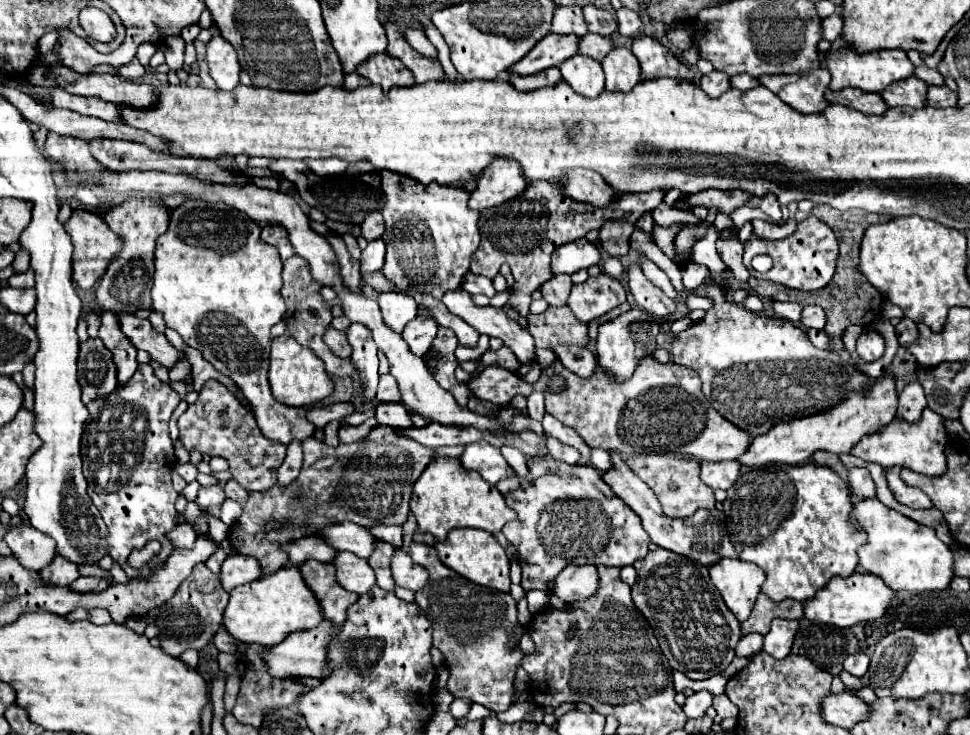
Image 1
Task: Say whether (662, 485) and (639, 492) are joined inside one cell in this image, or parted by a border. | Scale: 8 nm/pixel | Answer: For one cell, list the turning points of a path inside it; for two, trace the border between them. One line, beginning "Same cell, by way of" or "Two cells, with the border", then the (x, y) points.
Two cells, with the border (625, 459), (629, 469), (653, 490), (655, 497), (657, 497), (661, 504), (663, 513), (667, 517), (685, 518)

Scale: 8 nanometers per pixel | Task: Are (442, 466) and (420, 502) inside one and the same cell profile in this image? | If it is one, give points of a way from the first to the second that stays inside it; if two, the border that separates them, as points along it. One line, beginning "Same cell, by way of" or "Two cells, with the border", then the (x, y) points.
Same cell, by way of (424, 502)

